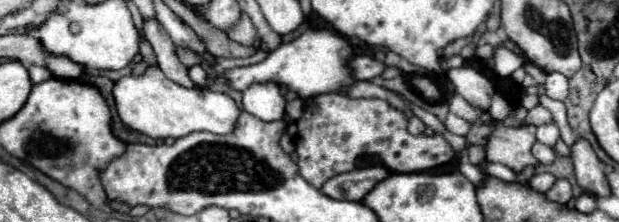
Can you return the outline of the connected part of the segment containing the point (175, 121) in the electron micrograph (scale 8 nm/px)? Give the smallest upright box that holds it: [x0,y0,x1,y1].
[114,67,240,139]

